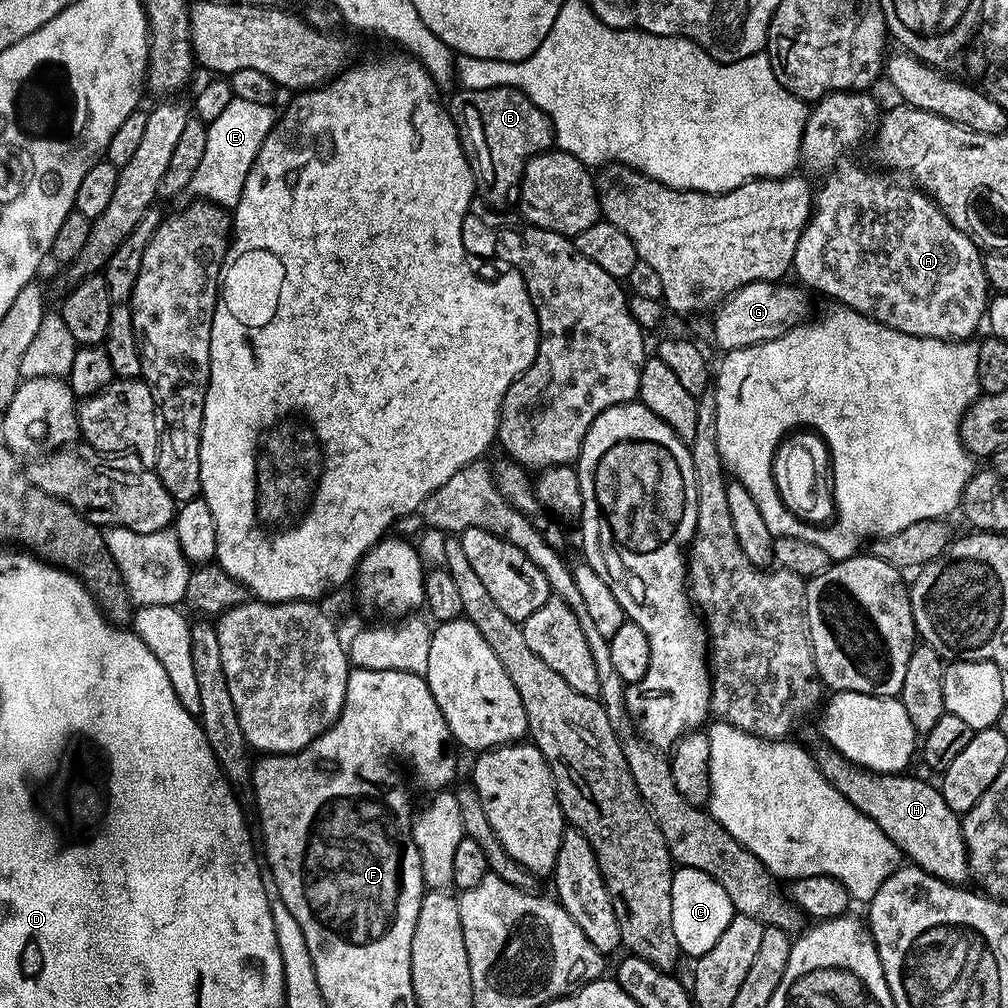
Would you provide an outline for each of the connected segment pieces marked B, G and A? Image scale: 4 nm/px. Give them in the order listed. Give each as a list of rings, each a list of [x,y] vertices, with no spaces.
[[[467,86],[451,93],[450,111],[456,127],[462,130],[463,139],[474,157],[474,175],[478,181],[478,192],[484,195],[485,205],[500,210],[517,199],[520,191],[520,180],[524,176],[524,167],[531,156],[539,152],[547,152],[553,147],[554,133],[552,123],[546,113],[525,92],[517,88],[487,88],[486,90],[470,90]]]
[[[755,280],[725,298],[723,304],[715,309],[716,317],[712,320],[712,336],[720,350],[733,352],[735,348],[773,340],[809,319],[809,293],[803,287],[791,288],[784,283],[788,282]]]
[[[871,91],[863,92],[832,92],[829,96],[822,97],[811,105],[808,113],[808,121],[804,127],[804,141],[800,147],[803,167],[808,167],[812,172],[828,172],[821,182],[820,188],[814,192],[814,207],[812,217],[809,218],[807,226],[802,230],[802,238],[798,238],[796,253],[792,259],[792,268],[801,285],[813,293],[821,292],[824,296],[829,296],[832,302],[845,308],[852,308],[856,312],[861,312],[863,316],[869,316],[871,320],[876,320],[880,324],[890,326],[902,334],[910,334],[918,338],[934,338],[935,340],[972,340],[975,332],[982,328],[986,320],[988,302],[990,299],[990,289],[988,279],[984,273],[984,256],[981,249],[973,242],[969,236],[962,234],[951,222],[948,215],[934,203],[924,192],[913,186],[911,183],[899,184],[896,180],[891,180],[883,171],[867,172],[858,161],[852,157],[852,152],[860,148],[860,143],[864,139],[871,137],[877,131],[882,119],[882,108],[876,105],[876,100],[872,97]]]

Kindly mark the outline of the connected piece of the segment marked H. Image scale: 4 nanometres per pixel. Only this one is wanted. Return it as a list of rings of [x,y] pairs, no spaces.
[[[823,742],[817,744],[817,748],[814,748],[814,759],[820,768],[820,773],[822,773],[822,775],[826,777],[826,779],[833,786],[835,786],[835,788],[838,789],[838,791],[840,791],[840,793],[844,795],[846,799],[850,801],[859,812],[866,814],[866,818],[873,820],[873,822],[884,831],[886,838],[890,838],[890,842],[894,842],[897,848],[900,849],[901,853],[903,853],[907,859],[908,856],[910,859],[912,859],[909,861],[911,861],[915,867],[926,870],[934,878],[944,880],[948,884],[963,885],[965,883],[964,879],[966,881],[969,879],[970,873],[968,870],[968,851],[966,850],[966,842],[964,841],[964,825],[962,823],[961,817],[957,814],[957,812],[950,810],[950,806],[946,806],[946,798],[942,798],[940,789],[935,783],[927,784],[926,781],[919,780],[919,778],[916,776],[908,776],[909,774],[885,774],[882,772],[870,772],[866,768],[858,768],[855,764],[851,764],[845,756],[838,754],[830,745]]]

